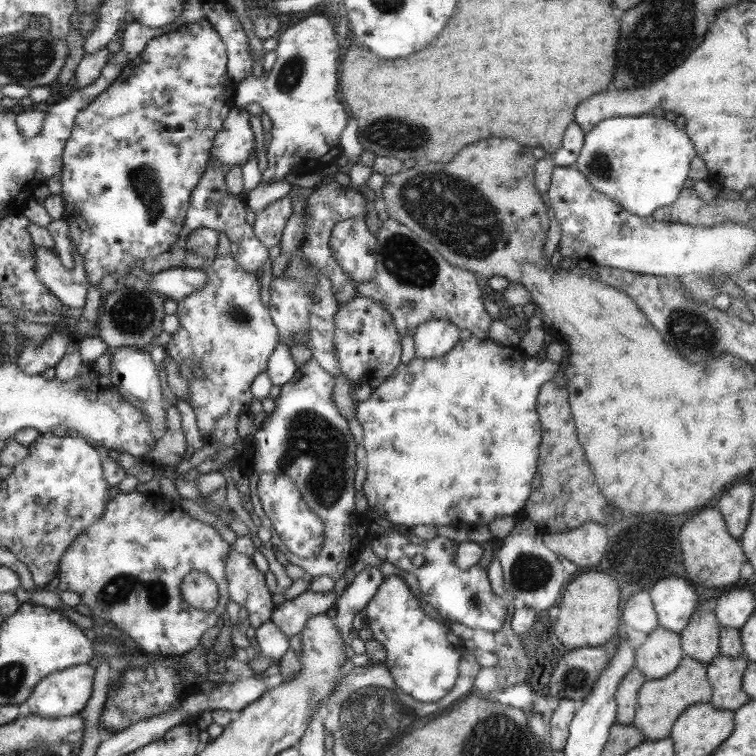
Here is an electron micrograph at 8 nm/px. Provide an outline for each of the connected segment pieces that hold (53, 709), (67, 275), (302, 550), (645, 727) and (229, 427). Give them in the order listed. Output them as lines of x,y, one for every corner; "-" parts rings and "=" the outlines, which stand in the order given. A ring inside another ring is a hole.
85,664
45,677
26,700
32,715
61,719
84,711
92,695
94,669
=
36,246
38,276
53,291
66,308
84,308
88,280
82,266
82,256
72,250
75,267
68,272
51,250
=
263,473
258,476
256,489
263,512
271,521
277,538
281,539
287,550
299,559
317,556
321,552
321,547
324,546
326,538
323,522
305,504
304,498
297,486
293,484
292,478
=
685,656
671,675
659,680
644,680
637,691
634,720
632,725
643,733
643,741
657,741
668,738
672,725
693,704
705,704
712,696
712,684
708,680
708,666
691,656
=
215,254
213,260
201,270
207,276
207,281
203,287
189,294
189,297
177,302
174,315
179,321
179,327
171,333
171,338
163,346
167,351
166,356
171,356
179,364
181,362
188,364
192,370
193,378
187,384
189,397
185,397
185,401
194,411
201,438
205,443
219,442
221,447
227,447
239,439
235,430
237,418
239,414
249,413
249,403
253,400
249,388
254,377
266,370
269,355
275,350
279,337
276,325
272,318
269,318
267,307
259,300
261,284
255,274
244,272
231,254
-
197,370
203,373
202,378
194,376

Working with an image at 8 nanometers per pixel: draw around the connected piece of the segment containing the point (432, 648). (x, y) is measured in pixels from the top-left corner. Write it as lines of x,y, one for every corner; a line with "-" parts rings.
385,575
379,583
377,591
363,609
366,624
371,632
371,638
379,642
385,650
384,664
387,667
393,682
401,691
421,702
437,702
443,698
455,684
459,675
459,661
461,660
461,639
451,632
448,624
439,623
427,617
409,586
398,575

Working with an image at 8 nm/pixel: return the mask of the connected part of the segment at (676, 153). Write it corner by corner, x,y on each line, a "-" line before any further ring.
652,114
608,117
584,134
584,143
575,163
597,192
605,193
627,212
645,218
651,217
657,208
668,207
679,198
683,182
688,177
689,161
696,155
696,148
691,144
685,130
679,130
663,117
656,118

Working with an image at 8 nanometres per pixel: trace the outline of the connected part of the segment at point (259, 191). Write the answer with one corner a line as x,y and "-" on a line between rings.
291,180
259,182
253,190
242,191
241,197
244,199
246,209
257,214
257,212
267,207
270,202
287,197
292,185

